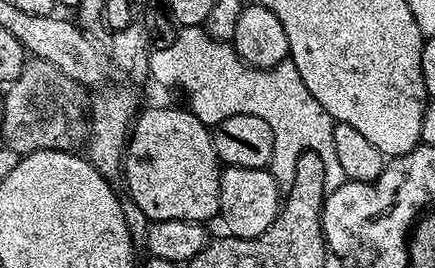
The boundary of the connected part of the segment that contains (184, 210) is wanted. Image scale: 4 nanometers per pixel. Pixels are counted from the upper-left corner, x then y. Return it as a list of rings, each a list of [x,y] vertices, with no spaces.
[[[156,106],[153,110],[139,111],[138,117],[133,121],[128,139],[128,148],[124,151],[124,169],[122,171],[122,182],[128,185],[126,190],[127,197],[134,200],[134,204],[138,204],[138,208],[142,208],[142,212],[146,212],[149,223],[161,222],[162,220],[182,220],[183,222],[195,222],[197,224],[207,223],[207,218],[216,218],[220,212],[220,171],[222,163],[216,157],[214,152],[214,144],[212,143],[212,130],[202,124],[202,120],[198,120],[198,116],[194,116],[192,111],[187,108],[175,110],[172,106]]]

